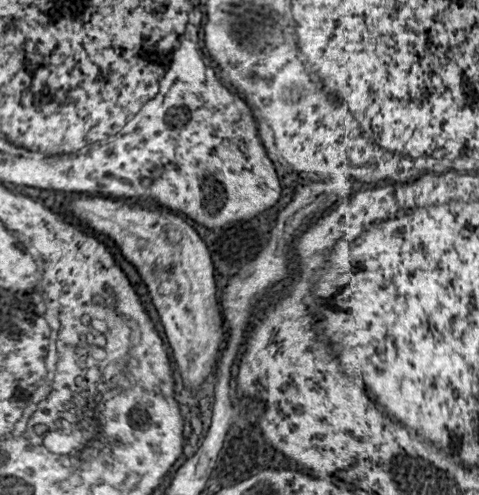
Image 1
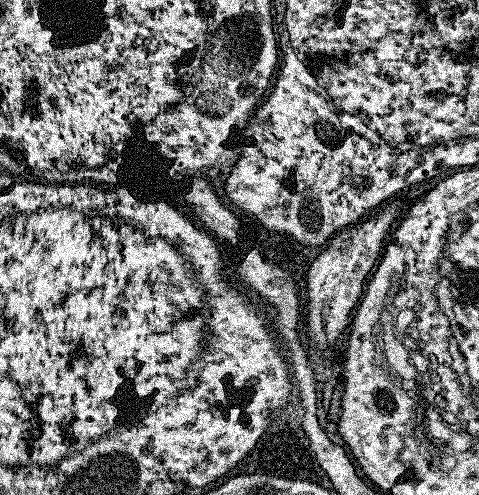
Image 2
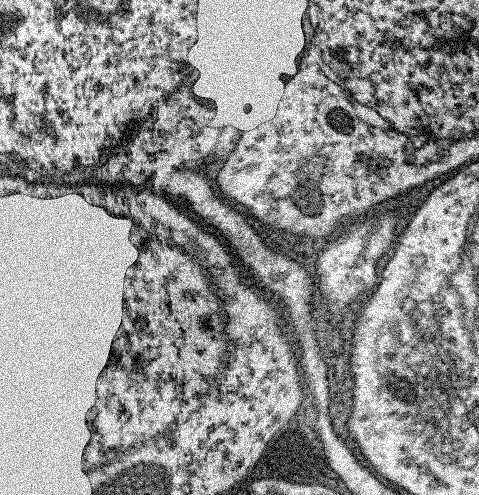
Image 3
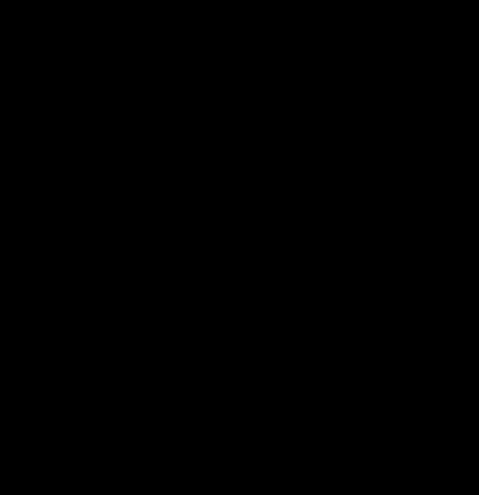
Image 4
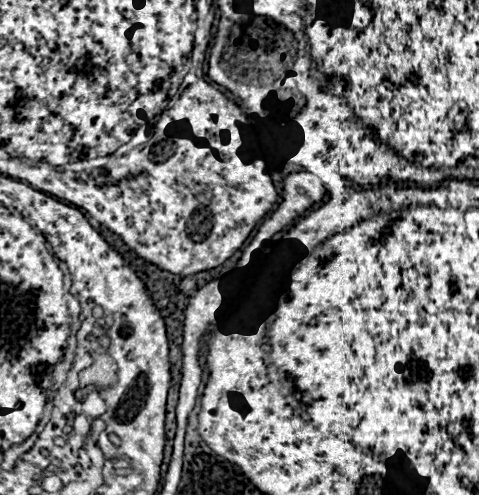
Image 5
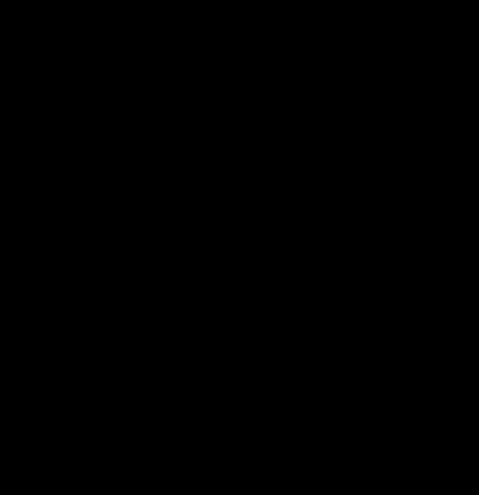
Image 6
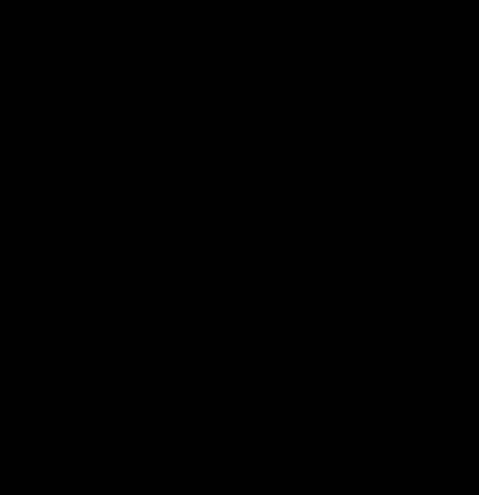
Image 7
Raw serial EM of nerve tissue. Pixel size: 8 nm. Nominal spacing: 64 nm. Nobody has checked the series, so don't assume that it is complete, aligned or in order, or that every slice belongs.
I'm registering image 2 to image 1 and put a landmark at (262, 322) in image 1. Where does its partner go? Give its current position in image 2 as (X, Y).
(249, 329)

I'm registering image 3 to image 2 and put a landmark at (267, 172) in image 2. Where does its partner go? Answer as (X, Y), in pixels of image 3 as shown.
(265, 154)

